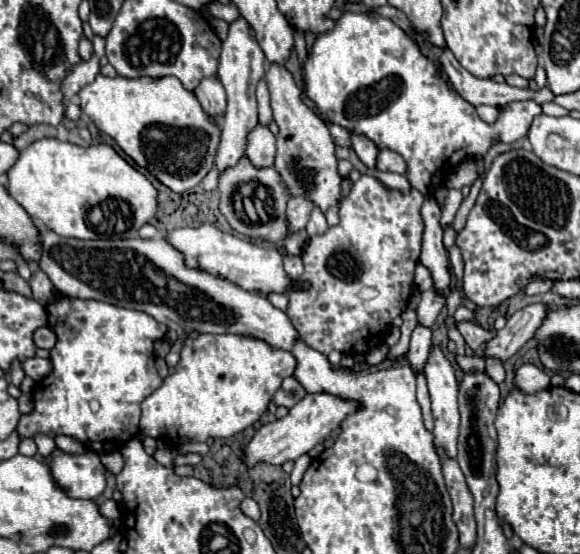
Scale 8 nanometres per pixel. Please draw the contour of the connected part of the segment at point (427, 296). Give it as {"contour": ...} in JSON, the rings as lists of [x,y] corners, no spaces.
{"contour":[[[434,289],[424,291],[422,299],[418,303],[418,309],[416,309],[416,315],[420,319],[418,323],[422,327],[432,327],[434,321],[436,321],[436,317],[438,317],[438,313],[440,313],[440,309],[444,307],[444,303],[446,303],[446,299],[440,297]]]}

